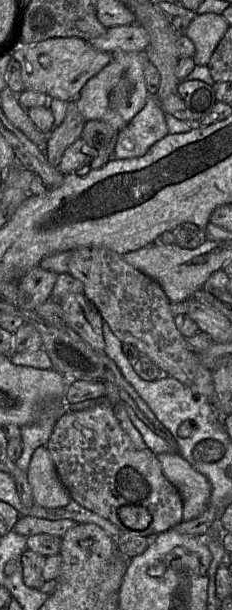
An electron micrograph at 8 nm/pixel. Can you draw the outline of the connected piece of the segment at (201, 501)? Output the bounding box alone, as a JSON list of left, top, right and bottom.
[156,451,211,520]

